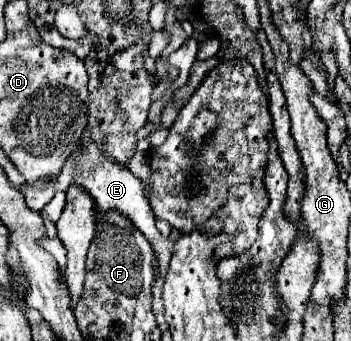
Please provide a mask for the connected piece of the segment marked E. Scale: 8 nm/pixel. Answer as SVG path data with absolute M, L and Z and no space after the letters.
M92 139L86 145L78 145L74 155L76 155L76 159L68 159L62 173L58 173L50 181L42 179L42 181L36 181L36 183L24 183L22 185L22 195L24 195L24 201L26 201L28 209L40 211L54 197L56 191L66 191L70 185L80 185L96 199L96 205L102 213L114 211L114 213L126 217L146 237L146 241L150 243L150 247L154 249L154 253L158 257L158 277L164 277L166 271L168 271L168 259L172 257L172 251L174 251L174 241L162 239L160 231L156 229L156 217L154 217L154 213L150 209L150 203L144 195L142 183L132 175L130 169L122 167L112 157L106 157L102 153L100 145Z

